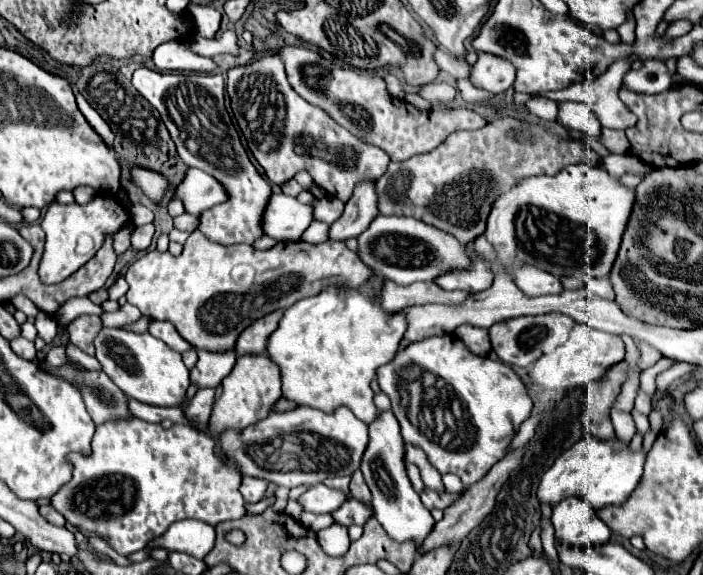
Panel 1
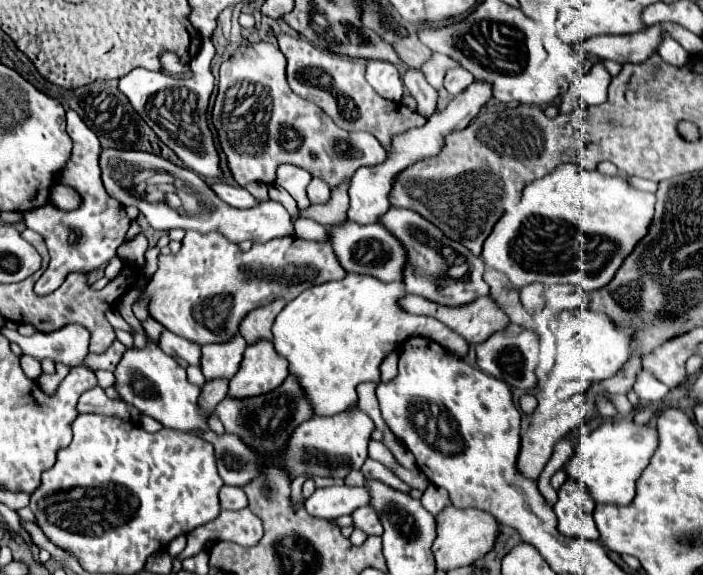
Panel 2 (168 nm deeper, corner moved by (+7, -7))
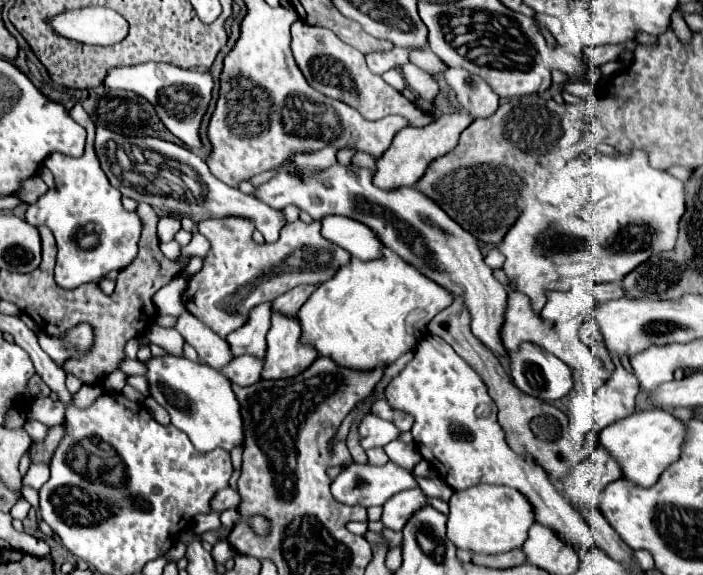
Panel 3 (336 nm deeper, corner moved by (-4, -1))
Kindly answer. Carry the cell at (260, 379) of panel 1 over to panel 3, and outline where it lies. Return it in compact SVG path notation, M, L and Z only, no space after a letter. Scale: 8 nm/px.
M273 312L273 324L267 334L267 354L263 376L265 380L291 378L309 368L319 352L311 344L301 342L301 324L295 316Z

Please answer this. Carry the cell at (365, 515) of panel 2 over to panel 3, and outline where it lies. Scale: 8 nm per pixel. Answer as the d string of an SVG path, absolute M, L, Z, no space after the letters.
M411 488L407 492L399 492L399 496L393 496L387 506L383 506L383 518L381 522L385 528L391 530L403 530L407 520L421 508L429 506L427 496L421 488Z

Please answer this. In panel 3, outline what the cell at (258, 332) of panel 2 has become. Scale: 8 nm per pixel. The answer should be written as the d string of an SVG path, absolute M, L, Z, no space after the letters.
M301 284L301 286L293 288L291 292L285 292L283 296L279 296L275 300L275 310L283 312L287 316L297 314L299 308L307 302L307 298L315 292L315 288L317 288L317 284Z

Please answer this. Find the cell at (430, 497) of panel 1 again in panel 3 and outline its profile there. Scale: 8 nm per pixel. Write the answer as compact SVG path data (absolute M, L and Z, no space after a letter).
M387 462L385 466L371 466L371 464L351 464L347 466L331 484L331 494L343 502L343 504L359 504L359 506L383 506L391 496L395 496L397 492L403 492L403 490L409 490L409 488L415 488L417 486L417 480L415 476L397 466L397 464L391 464Z

